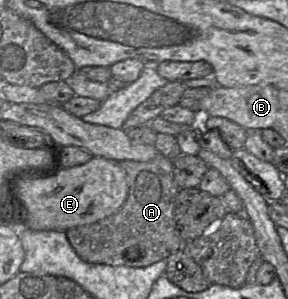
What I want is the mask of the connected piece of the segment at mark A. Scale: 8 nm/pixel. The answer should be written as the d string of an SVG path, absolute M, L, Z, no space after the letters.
M160 153L147 162L126 160L120 162L120 165L127 175L128 183L128 196L122 208L98 222L71 228L66 231L66 236L76 253L86 262L133 268L147 267L167 259L184 246L185 242L176 228L174 218L174 201L180 188L174 179L172 160Z

